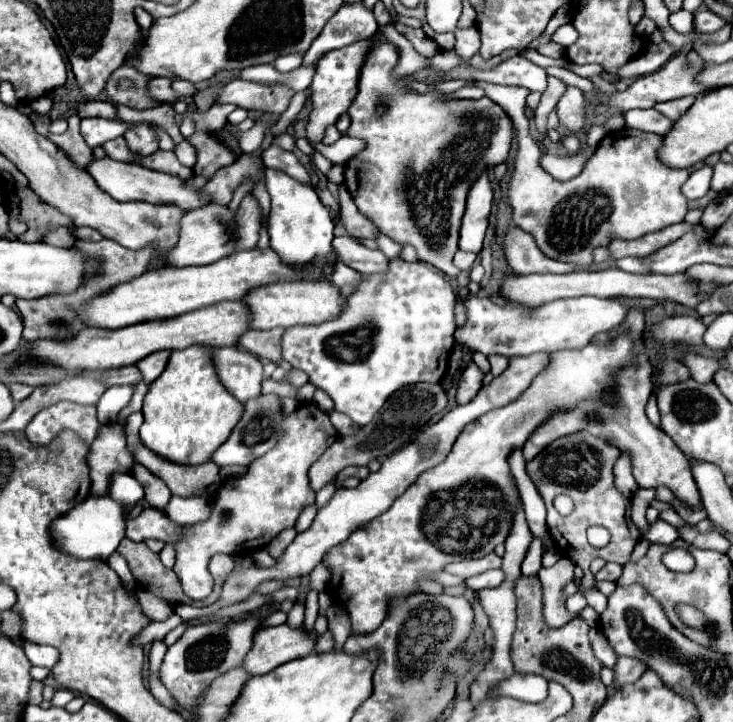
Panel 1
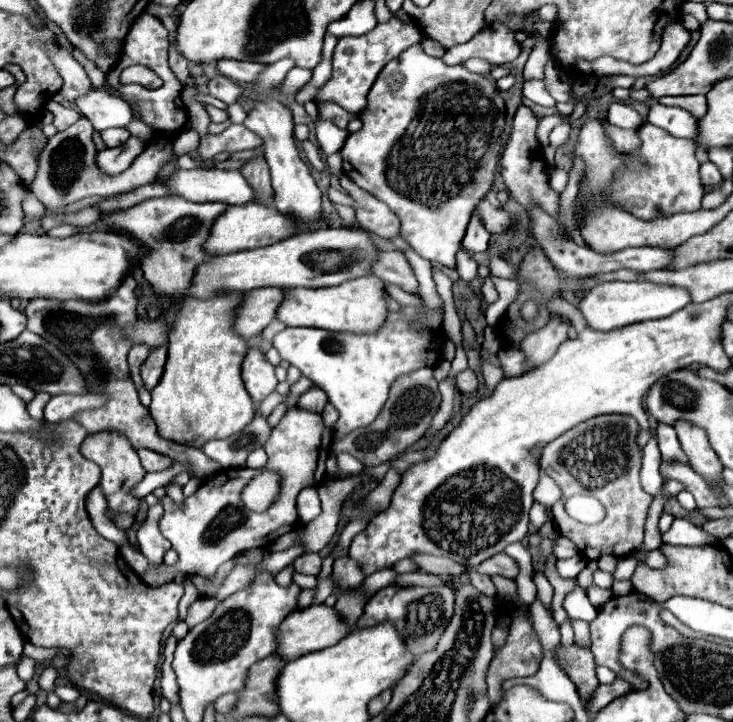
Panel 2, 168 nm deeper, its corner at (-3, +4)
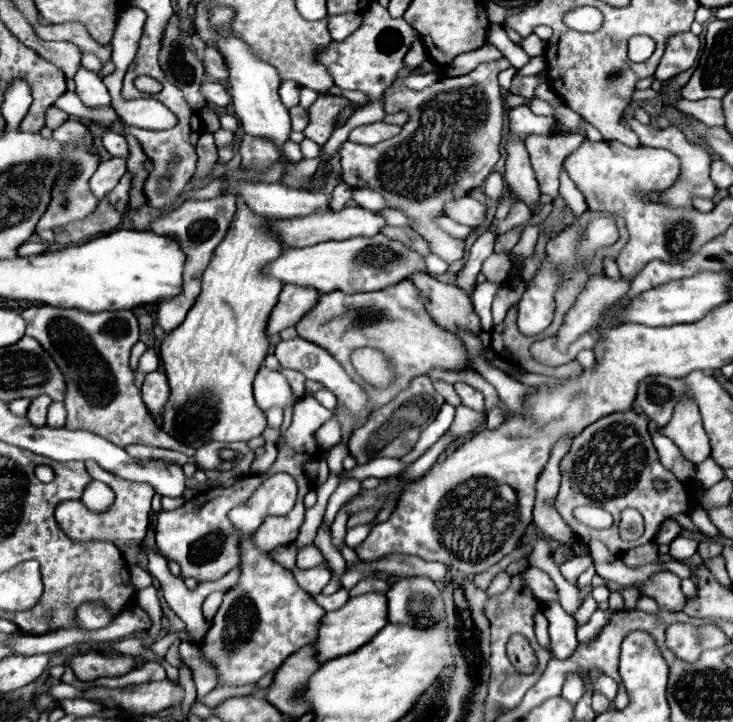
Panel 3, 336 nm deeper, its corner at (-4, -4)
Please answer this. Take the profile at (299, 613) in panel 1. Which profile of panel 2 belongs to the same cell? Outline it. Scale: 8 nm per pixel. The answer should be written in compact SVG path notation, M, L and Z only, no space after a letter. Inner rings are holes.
M331 578L321 580L321 582L317 584L317 594L315 594L313 604L323 604L323 602L325 602L325 598L327 598L329 594L333 594L333 590L335 590L335 584L333 584L333 580L331 580Z

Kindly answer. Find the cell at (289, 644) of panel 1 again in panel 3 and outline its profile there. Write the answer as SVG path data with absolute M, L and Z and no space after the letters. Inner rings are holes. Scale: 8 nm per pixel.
M370 592L370 594L350 598L346 606L342 606L340 610L328 612L324 616L318 638L314 642L316 656L318 656L318 660L328 662L332 658L350 654L354 650L358 650L360 646L368 644L372 640L372 636L376 636L386 624L388 624L388 600L386 600L384 592Z

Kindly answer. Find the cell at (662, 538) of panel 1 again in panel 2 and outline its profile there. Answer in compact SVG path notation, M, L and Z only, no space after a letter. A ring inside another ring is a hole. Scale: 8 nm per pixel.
M687 518L673 520L671 528L663 534L665 544L681 544L681 546L703 546L703 544L715 544L717 538L703 532L703 528L691 524Z

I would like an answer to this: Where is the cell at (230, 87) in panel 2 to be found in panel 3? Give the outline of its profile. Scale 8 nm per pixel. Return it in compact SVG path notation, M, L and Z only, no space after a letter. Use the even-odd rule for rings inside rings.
M204 82L200 86L200 94L212 106L228 106L230 102L230 94L220 82Z

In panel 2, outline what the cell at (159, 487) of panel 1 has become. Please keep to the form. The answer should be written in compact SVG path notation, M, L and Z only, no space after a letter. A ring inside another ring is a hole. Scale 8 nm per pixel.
M137 450L137 454L141 458L145 472L161 472L161 470L167 470L171 466L171 460L167 460L167 456L159 456L157 452Z

